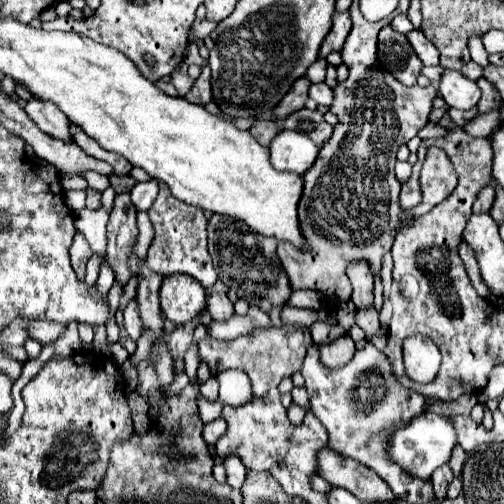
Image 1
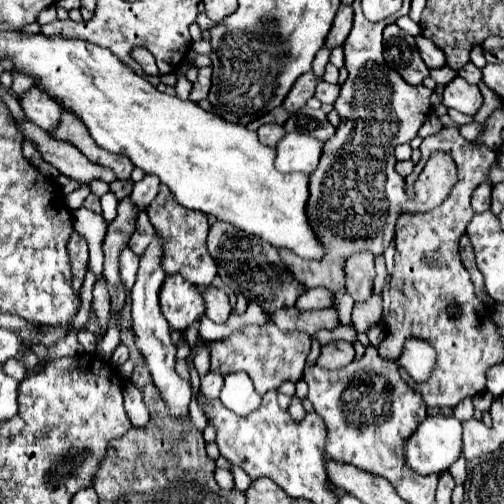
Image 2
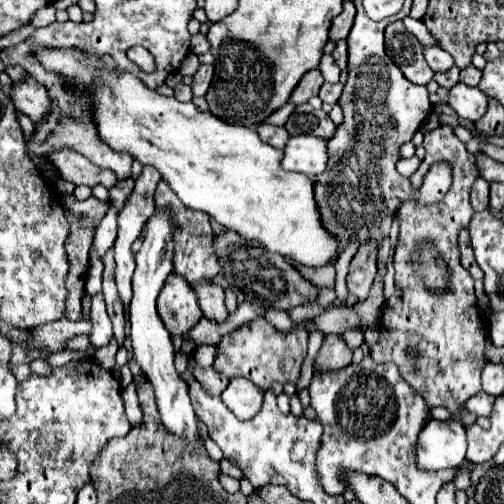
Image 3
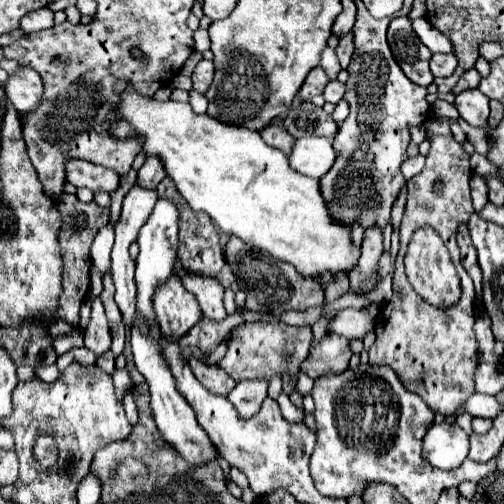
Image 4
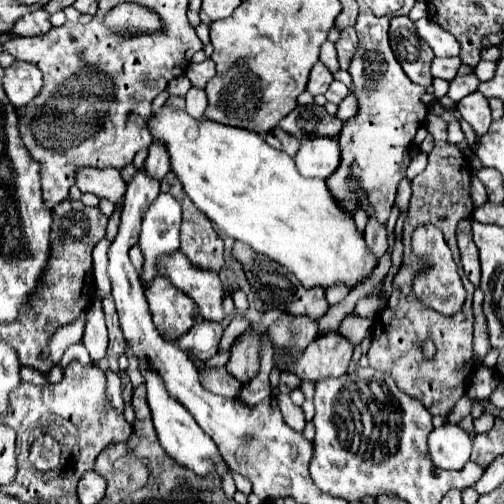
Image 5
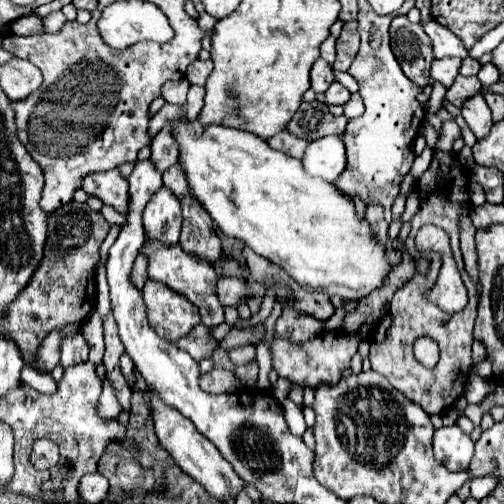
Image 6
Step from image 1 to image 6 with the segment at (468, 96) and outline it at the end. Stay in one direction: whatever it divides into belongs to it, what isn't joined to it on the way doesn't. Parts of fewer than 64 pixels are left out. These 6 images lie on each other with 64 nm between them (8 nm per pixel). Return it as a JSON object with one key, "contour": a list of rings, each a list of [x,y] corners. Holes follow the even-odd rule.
{"contour":[[[482,94],[472,96],[472,100],[468,100],[468,104],[462,106],[462,118],[468,122],[470,130],[474,132],[474,136],[480,140],[484,136],[488,136],[490,128],[492,128],[492,114],[490,108],[484,100]]]}

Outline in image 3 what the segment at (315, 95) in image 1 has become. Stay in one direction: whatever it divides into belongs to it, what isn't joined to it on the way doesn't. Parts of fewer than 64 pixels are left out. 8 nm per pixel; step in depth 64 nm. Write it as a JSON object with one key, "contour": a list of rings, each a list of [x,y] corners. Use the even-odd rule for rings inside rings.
{"contour":[[[324,82],[322,88],[320,88],[320,98],[322,102],[328,102],[328,104],[336,104],[338,98],[342,94],[342,84],[330,84],[330,82]]]}

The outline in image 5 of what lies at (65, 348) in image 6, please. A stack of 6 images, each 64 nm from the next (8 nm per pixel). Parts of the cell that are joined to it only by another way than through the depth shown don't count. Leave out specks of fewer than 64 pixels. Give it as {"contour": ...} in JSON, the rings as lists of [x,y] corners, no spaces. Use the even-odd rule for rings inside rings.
{"contour":[[[82,342],[72,344],[72,346],[68,346],[68,348],[66,348],[66,352],[64,352],[62,360],[60,360],[60,366],[62,366],[62,368],[66,368],[72,360],[78,360],[78,362],[82,362],[82,364],[88,364],[88,362],[90,362],[88,350],[84,348],[84,344],[82,344]]]}

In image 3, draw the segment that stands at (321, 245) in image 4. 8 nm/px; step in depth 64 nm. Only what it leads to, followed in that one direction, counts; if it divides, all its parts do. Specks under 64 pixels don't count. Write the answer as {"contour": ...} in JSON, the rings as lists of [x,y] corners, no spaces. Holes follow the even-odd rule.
{"contour":[[[72,48],[40,50],[38,60],[44,64],[44,68],[62,74],[68,84],[76,88],[76,92],[92,98],[98,134],[110,148],[128,152],[142,164],[152,164],[190,210],[202,210],[210,214],[210,218],[214,218],[222,228],[234,230],[246,240],[258,240],[270,252],[296,260],[302,266],[318,268],[338,260],[340,242],[322,224],[318,204],[314,200],[314,178],[298,172],[286,172],[280,166],[284,152],[262,142],[256,130],[226,124],[210,112],[200,112],[192,102],[178,102],[176,98],[166,98],[150,88],[144,88],[136,76],[118,72],[110,56],[96,60]]]}

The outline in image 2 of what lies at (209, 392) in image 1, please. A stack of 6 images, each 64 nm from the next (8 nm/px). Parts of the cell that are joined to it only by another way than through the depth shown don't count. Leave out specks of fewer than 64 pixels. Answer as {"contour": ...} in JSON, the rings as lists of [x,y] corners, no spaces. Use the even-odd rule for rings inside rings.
{"contour":[[[208,372],[204,378],[200,378],[200,392],[208,398],[218,398],[222,386],[224,386],[224,378],[218,372]]]}

